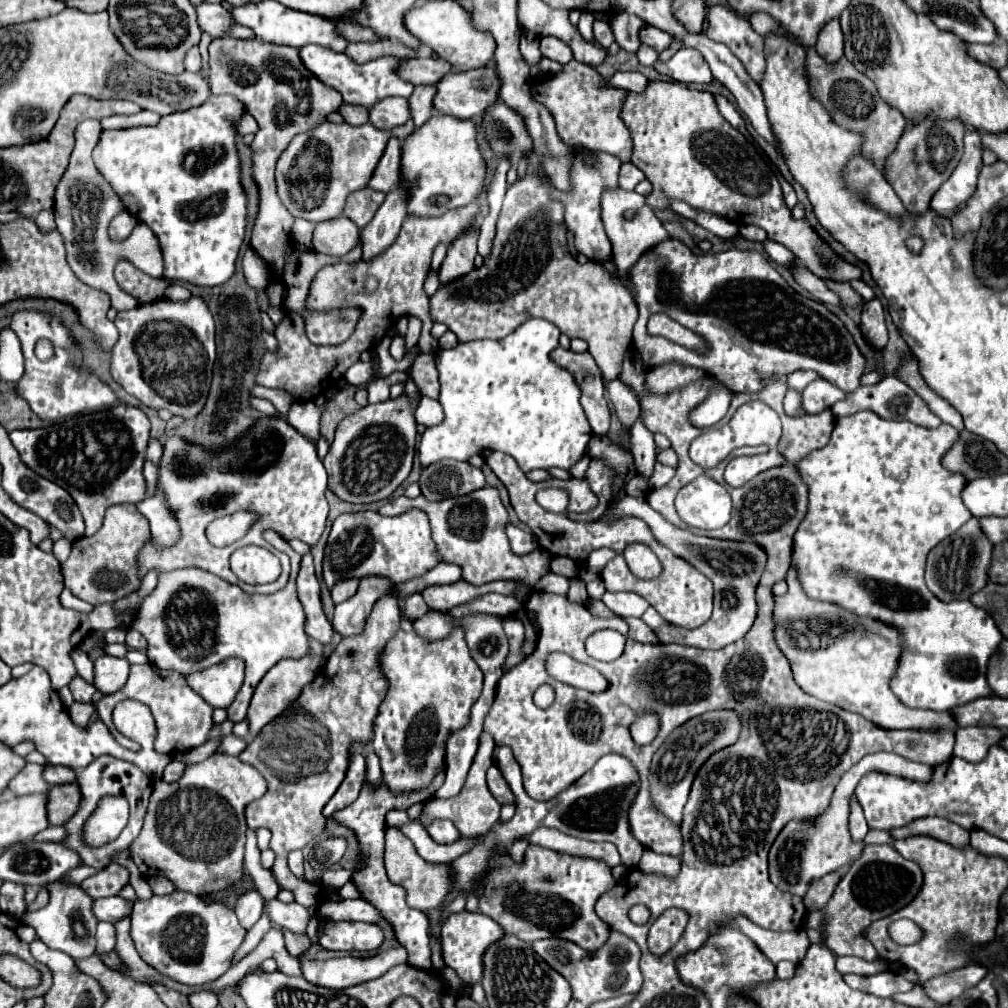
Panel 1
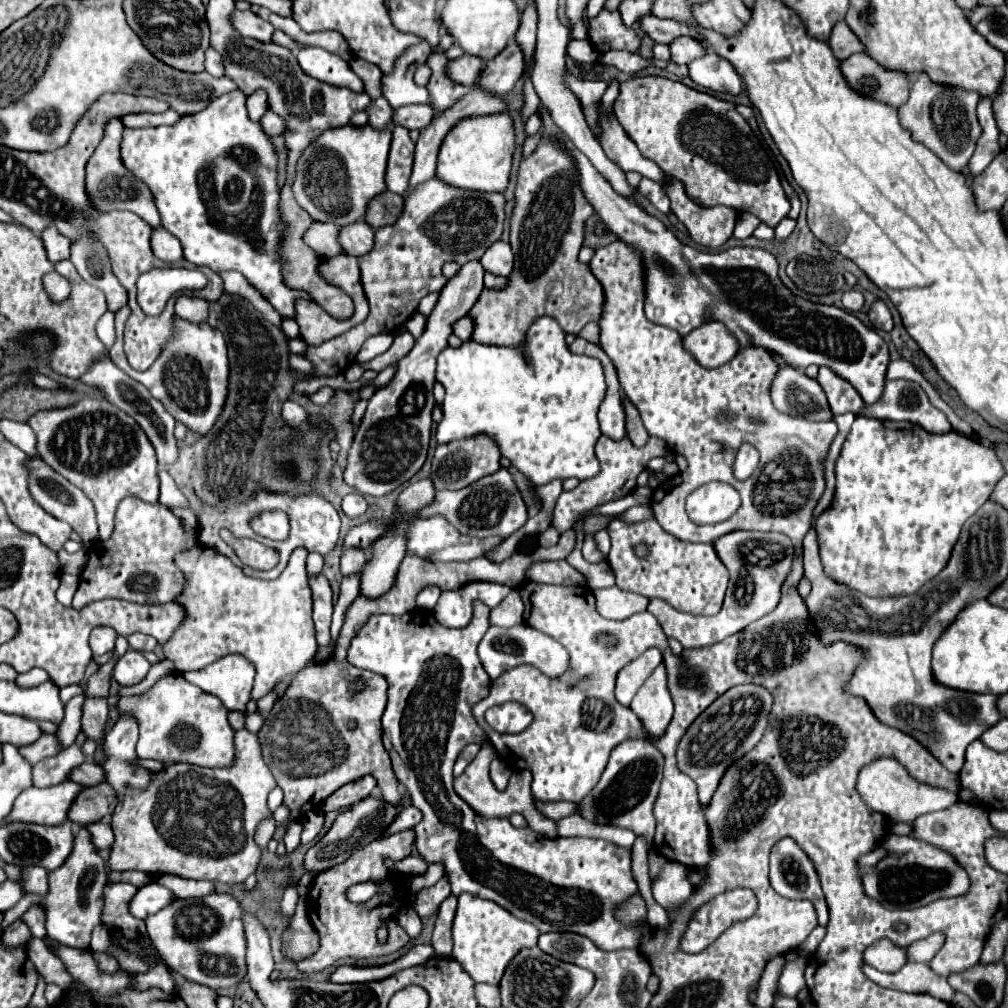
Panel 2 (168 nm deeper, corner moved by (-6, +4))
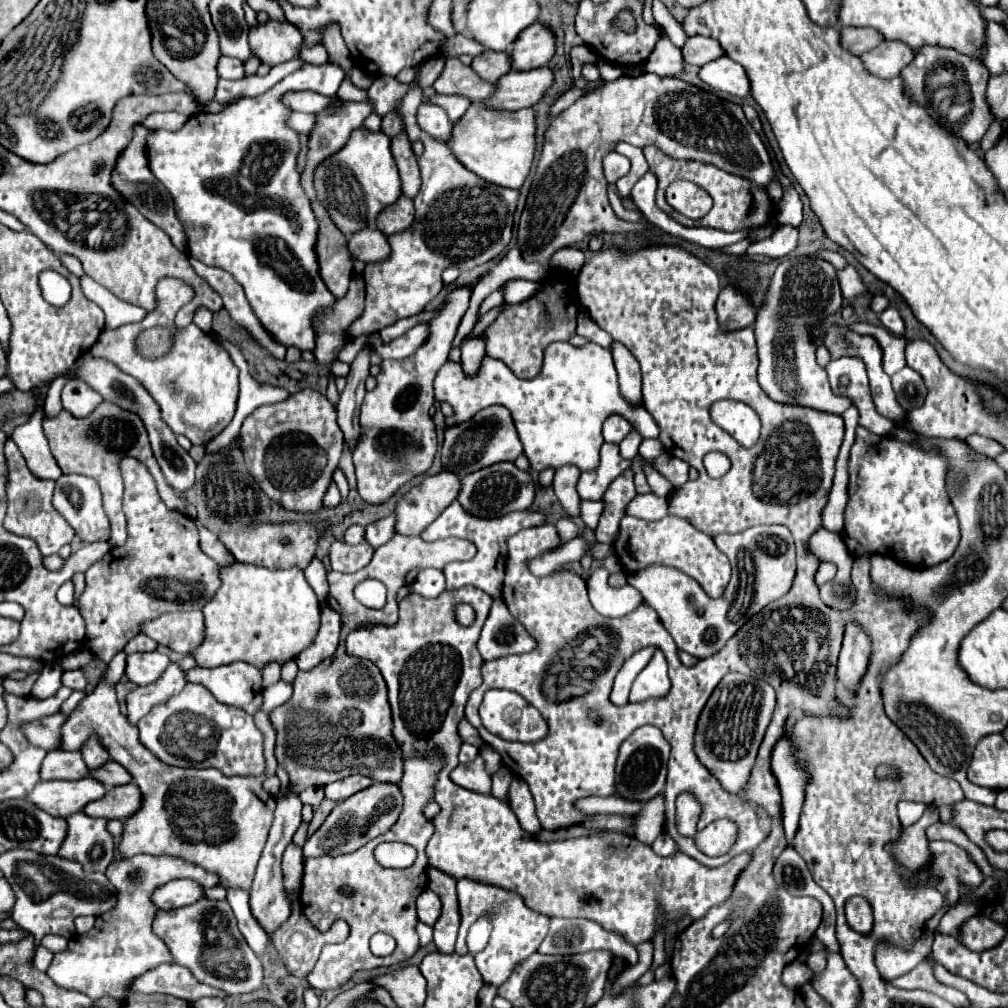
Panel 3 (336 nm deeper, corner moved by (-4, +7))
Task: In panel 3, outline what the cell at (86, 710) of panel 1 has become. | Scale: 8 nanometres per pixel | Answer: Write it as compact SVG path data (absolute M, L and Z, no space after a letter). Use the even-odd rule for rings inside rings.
M51 751L43 759L41 779L83 779L89 773L79 751Z

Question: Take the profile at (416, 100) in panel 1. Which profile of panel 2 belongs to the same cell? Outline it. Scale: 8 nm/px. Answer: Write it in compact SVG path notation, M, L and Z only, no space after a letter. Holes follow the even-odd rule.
M431 52L429 58L427 58L427 64L433 70L433 74L427 82L427 90L429 90L431 106L435 110L451 108L461 96L465 96L469 92L469 88L465 88L461 84L455 84L453 80L445 76L445 64L447 64L445 54Z

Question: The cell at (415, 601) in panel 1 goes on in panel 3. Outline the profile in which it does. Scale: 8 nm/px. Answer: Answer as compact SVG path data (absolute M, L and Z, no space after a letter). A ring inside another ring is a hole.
M421 569L417 579L409 585L409 591L423 597L437 597L445 591L445 575L441 569Z

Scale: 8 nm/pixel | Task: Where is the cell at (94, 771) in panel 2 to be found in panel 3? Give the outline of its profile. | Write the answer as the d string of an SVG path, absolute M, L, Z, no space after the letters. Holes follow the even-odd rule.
M107 761L103 767L91 771L91 777L101 781L105 787L117 787L117 785L127 785L133 781L133 777L123 769L123 765L115 761Z

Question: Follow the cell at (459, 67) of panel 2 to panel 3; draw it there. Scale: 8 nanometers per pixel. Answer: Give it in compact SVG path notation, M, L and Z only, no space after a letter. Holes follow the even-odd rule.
M485 51L483 55L475 57L471 67L479 73L479 77L483 77L485 81L499 81L499 77L507 75L509 71L513 71L511 67L511 55L509 51Z

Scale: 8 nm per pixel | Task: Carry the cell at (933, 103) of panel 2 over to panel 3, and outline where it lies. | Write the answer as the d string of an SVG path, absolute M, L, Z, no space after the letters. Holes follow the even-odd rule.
M923 45L901 75L911 97L915 97L917 103L923 105L943 127L963 137L969 145L981 141L989 125L995 121L995 115L985 101L989 69L981 61L975 61L975 57L967 57L963 53L955 53L955 49L943 49L939 45Z

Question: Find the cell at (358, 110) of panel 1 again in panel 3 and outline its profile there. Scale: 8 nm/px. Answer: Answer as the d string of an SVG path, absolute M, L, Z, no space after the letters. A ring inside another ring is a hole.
M389 113L383 117L383 123L381 123L381 131L387 135L387 137L395 137L399 133L405 131L403 127L403 121L395 115L395 113Z

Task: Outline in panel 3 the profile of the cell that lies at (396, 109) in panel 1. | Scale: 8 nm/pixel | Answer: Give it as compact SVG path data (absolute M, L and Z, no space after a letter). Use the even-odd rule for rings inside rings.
M423 103L419 106L416 120L419 127L425 133L429 133L433 139L439 139L439 141L449 141L451 139L453 125L447 119L447 113L439 105Z

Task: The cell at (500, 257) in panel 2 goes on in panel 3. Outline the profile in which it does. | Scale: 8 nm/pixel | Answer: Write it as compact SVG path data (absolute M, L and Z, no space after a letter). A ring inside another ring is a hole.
M517 247L511 249L501 261L497 261L497 263L493 265L493 269L491 269L491 271L477 283L477 287L473 289L471 301L469 301L469 309L467 309L467 313L463 315L463 321L461 321L459 329L457 329L457 335L455 335L455 341L453 341L453 349L459 347L461 341L463 341L463 337L473 329L473 325L475 325L475 321L477 321L479 305L483 303L483 299L485 299L491 291L495 291L499 285L503 285L503 283L509 281L509 279L535 279L535 281L539 281L539 277L543 277L543 273L547 273L547 277L549 277L551 271L553 271L551 267L543 269L541 265L525 263L525 261L521 259L521 251L519 251Z

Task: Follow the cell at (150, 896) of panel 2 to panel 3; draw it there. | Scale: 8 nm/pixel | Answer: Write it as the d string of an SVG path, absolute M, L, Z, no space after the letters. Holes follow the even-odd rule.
M191 879L171 881L171 883L163 885L163 887L159 887L151 895L153 903L163 911L177 909L177 907L183 907L183 905L193 905L195 901L199 901L203 897L205 897L203 887L197 881L191 881Z

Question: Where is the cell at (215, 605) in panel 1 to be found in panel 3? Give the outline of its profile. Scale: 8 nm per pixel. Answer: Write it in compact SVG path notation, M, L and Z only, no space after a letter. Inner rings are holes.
M235 563L231 567L221 567L221 589L217 595L205 605L205 627L207 637L203 645L193 651L197 665L201 667L217 667L223 661L247 661L257 667L265 667L271 661L287 663L289 659L297 657L307 645L311 645L317 629L319 629L319 601L303 571L299 569L285 569L285 571L269 571L263 567Z

